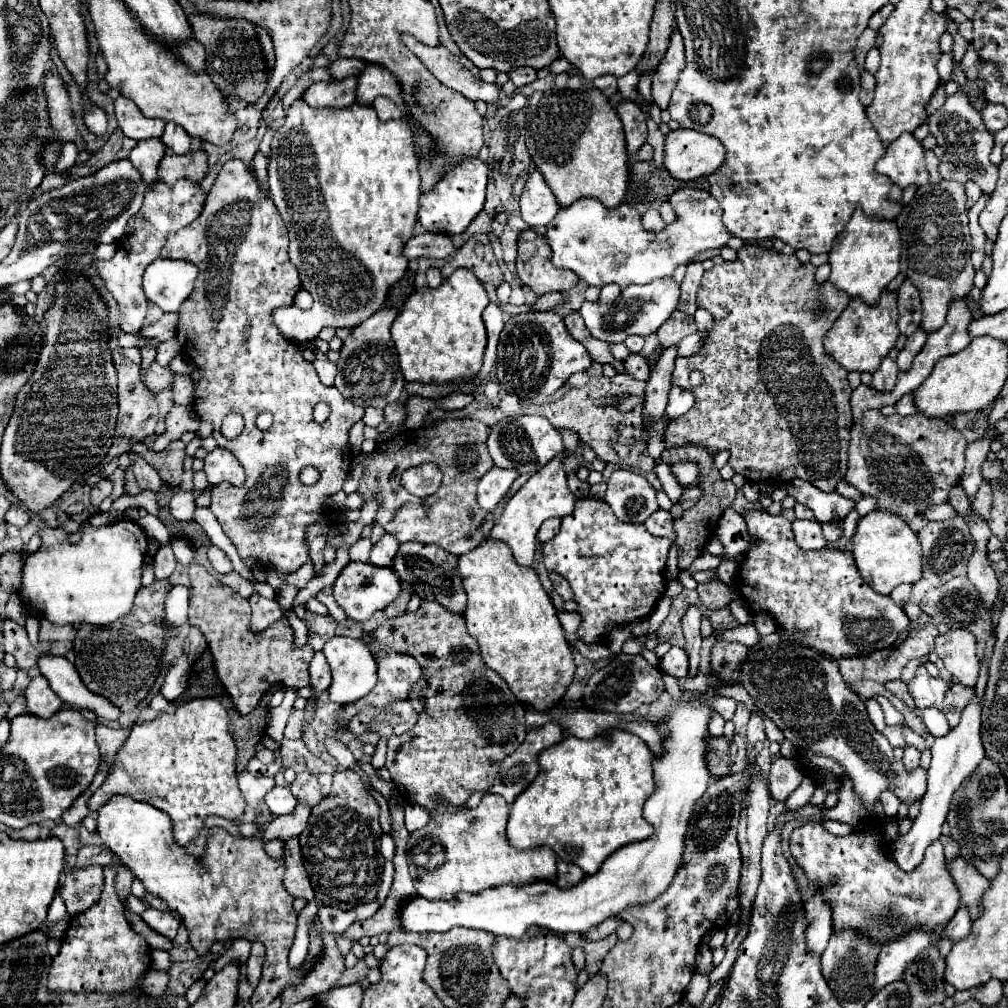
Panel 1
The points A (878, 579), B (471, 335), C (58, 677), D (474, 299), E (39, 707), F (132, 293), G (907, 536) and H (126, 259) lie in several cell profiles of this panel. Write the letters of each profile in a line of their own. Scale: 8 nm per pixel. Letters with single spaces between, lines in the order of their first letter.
A G
B D
C
E
F H

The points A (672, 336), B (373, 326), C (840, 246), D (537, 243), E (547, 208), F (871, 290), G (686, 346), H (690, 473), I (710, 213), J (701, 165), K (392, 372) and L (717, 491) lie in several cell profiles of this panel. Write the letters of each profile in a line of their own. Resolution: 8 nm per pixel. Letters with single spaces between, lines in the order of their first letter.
A
B K
C F
D
E
G
H
I
J
L

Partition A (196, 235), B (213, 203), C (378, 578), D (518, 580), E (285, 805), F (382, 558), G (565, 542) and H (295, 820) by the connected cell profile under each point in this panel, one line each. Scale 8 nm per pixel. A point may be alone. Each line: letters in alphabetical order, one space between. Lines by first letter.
A B
C
D
E
F
G
H

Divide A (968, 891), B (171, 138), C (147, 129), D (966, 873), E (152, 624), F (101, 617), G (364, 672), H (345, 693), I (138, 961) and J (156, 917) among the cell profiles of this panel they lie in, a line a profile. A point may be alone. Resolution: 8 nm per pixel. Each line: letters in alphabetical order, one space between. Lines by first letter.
A D
B
C
E
F
G H
I
J

